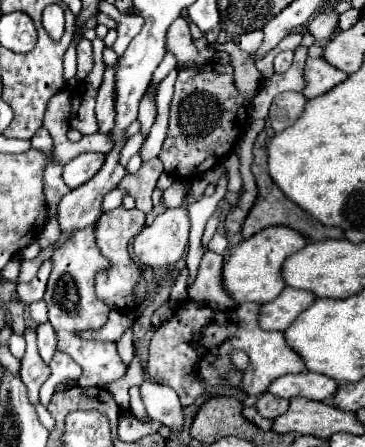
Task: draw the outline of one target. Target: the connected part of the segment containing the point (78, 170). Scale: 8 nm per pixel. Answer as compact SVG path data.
M85 152L75 156L71 162L63 166L65 184L69 188L77 188L85 184L87 180L91 180L91 176L95 176L101 170L103 162L105 162L105 154L97 154L97 152Z

